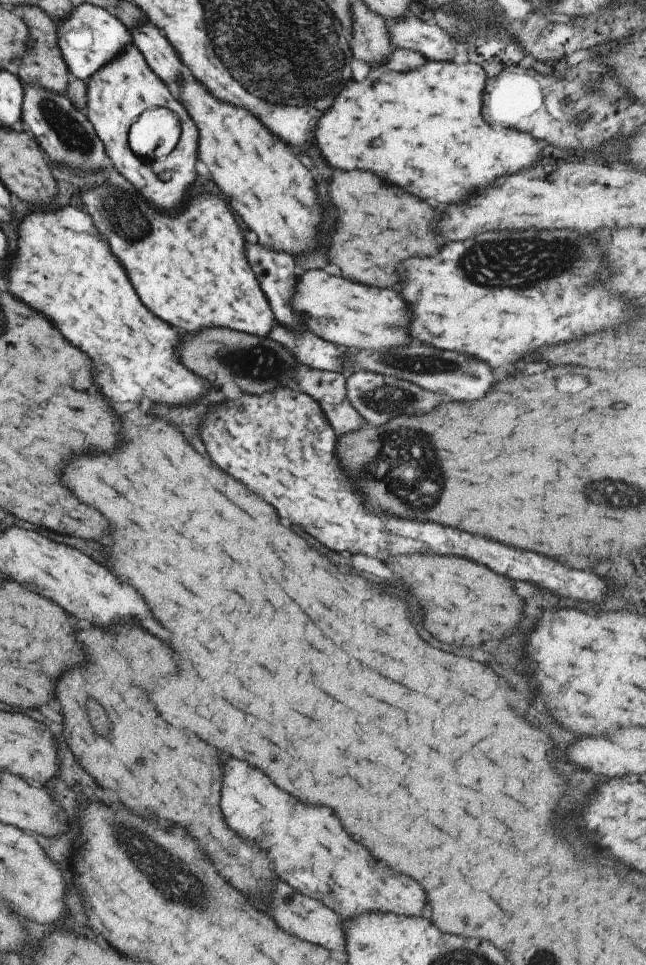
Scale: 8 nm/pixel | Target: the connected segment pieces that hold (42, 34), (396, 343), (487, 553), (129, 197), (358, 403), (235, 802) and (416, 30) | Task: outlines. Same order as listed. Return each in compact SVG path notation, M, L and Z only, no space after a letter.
M31 5L14 6L28 28L28 47L23 55L12 60L9 68L22 84L42 86L50 91L63 94L68 83L68 68L63 62L56 44L56 24L45 11Z
M307 270L303 278L297 278L289 304L296 319L314 336L344 349L380 351L380 348L400 347L414 340L406 331L407 308L393 288L369 288L321 270Z
M294 386L274 387L260 395L243 394L235 400L231 398L213 406L205 414L205 424L201 420L199 436L209 458L225 474L233 474L233 478L241 480L265 502L273 504L279 518L287 518L293 526L297 524L307 534L311 532L311 536L329 550L359 552L365 556L375 556L377 560L397 554L463 556L485 564L493 572L497 570L497 574L507 578L527 578L527 582L549 588L559 596L569 596L575 600L603 598L603 582L599 578L595 582L595 574L587 574L585 570L563 570L563 566L553 560L547 560L545 564L545 556L521 552L493 540L465 534L457 528L369 513L368 509L363 508L360 493L353 490L356 487L338 463L334 452L336 435L321 407L313 397Z
M99 180L92 182L95 185L79 191L76 196L97 232L109 242L108 247L113 256L117 256L119 264L125 268L141 304L145 304L153 316L185 334L205 327L221 327L248 335L266 336L275 324L271 307L259 290L257 280L243 256L243 238L237 224L233 222L233 214L217 196L203 192L177 212L159 212L145 204L145 200L134 189L129 187L128 190L122 190L102 183Z
M357 371L350 374L345 379L346 397L349 404L355 409L355 412L361 416L364 423L371 426L381 426L394 416L403 414L425 414L429 412L433 406L439 404L439 396L425 392L417 385L388 377L382 374Z
M229 758L223 762L223 796L219 806L227 826L243 840L251 840L259 848L263 844L263 850L271 850L271 844L279 842L279 856L267 858L275 860L273 870L277 878L285 880L293 890L321 900L321 904L339 916L351 918L355 910L361 912L365 908L403 916L421 914L425 892L415 880L393 874L391 868L377 862L361 844L347 838L347 832L341 824L335 824L337 816L329 808L293 800L243 760Z
M410 13L385 24L393 47L419 53L427 61L447 61L453 55L455 41L436 24L425 24Z

